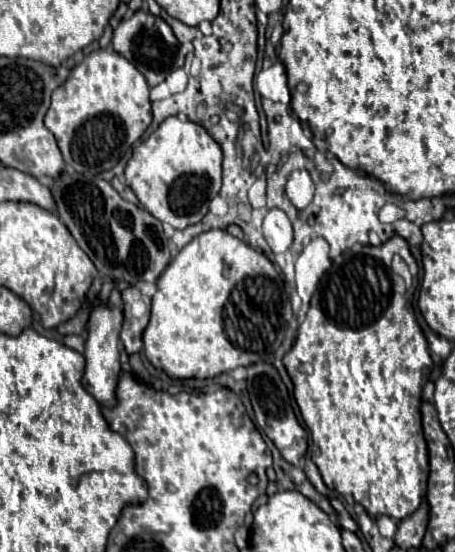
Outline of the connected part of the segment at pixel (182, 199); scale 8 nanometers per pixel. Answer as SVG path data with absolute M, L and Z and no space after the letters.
M167 118L147 140L139 142L125 166L125 182L141 206L157 220L181 230L197 224L221 188L221 148L203 126L191 120Z

